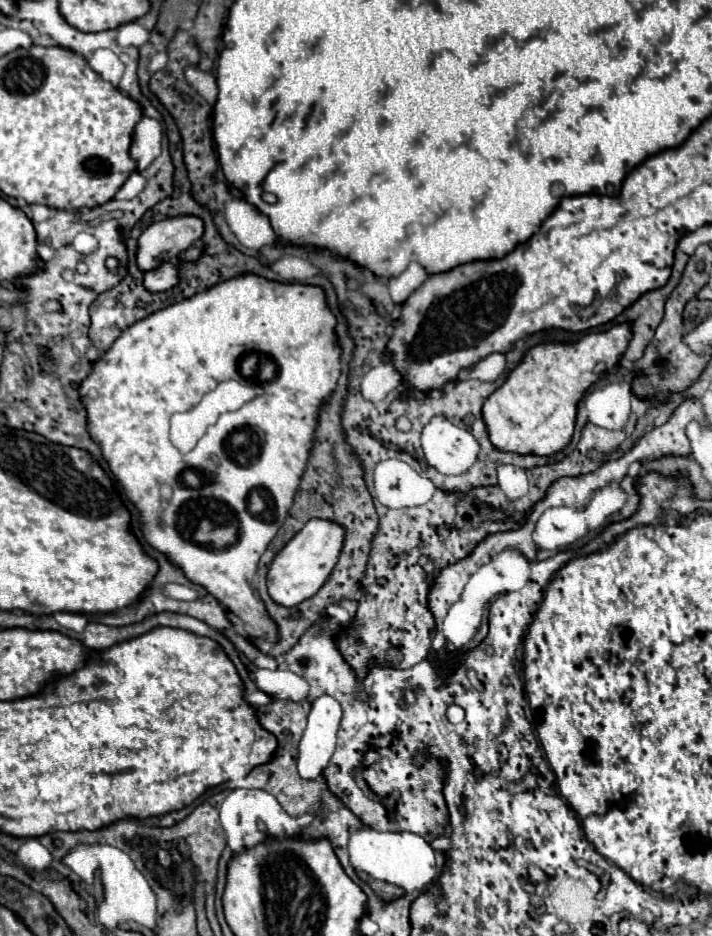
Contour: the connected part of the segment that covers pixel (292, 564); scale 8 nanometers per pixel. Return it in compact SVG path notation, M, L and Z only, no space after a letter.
M310 520L270 562L266 576L270 598L280 606L292 608L314 596L326 582L326 576L330 576L330 568L338 562L338 548L342 548L342 528L328 520Z

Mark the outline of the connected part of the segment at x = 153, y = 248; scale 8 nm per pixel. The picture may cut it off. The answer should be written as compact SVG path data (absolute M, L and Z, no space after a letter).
M176 216L150 224L138 238L136 264L142 272L154 270L162 262L176 260L204 232L202 220L196 216Z

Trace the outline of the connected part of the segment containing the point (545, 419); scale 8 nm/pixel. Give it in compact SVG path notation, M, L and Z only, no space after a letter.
M620 324L620 326L612 326L606 332L588 334L570 346L562 346L562 344L534 346L524 356L524 360L508 374L506 382L484 402L482 418L484 418L492 446L500 452L514 452L520 456L526 456L526 454L552 456L560 452L562 448L566 448L574 434L578 402L582 400L582 396L592 384L596 384L602 376L606 376L618 364L628 342L630 342L630 326Z

